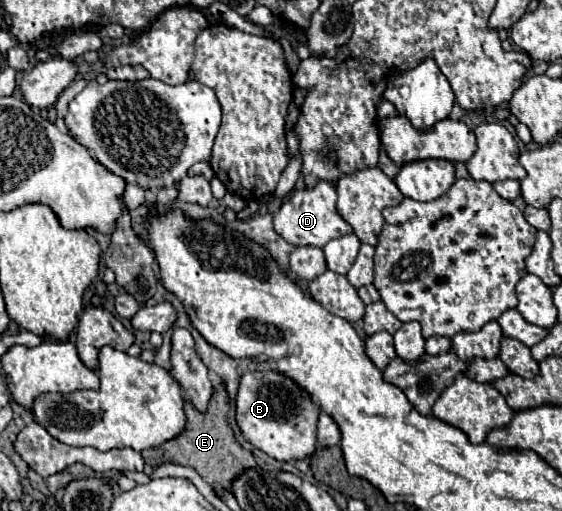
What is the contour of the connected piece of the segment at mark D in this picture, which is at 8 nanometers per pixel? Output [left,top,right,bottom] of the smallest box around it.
[273,181,353,247]

